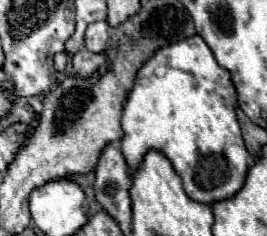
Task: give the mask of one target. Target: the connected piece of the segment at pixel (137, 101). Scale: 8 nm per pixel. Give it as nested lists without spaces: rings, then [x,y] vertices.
[[[198,34],[182,42],[158,48],[138,70],[134,86],[124,104],[122,152],[128,166],[130,168],[138,166],[140,158],[150,148],[156,148],[170,158],[174,170],[180,174],[184,182],[186,194],[192,200],[212,204],[216,200],[230,198],[244,184],[246,172],[250,166],[250,154],[244,146],[236,112],[234,112],[236,104],[238,104],[238,98],[228,72],[216,66],[216,60],[212,58],[212,50],[208,50],[206,42]]]

